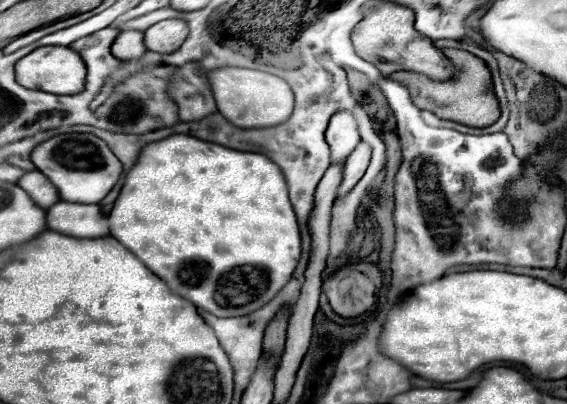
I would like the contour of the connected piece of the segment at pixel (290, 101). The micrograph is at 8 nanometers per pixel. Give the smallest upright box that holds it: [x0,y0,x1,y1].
[208,66,294,128]

